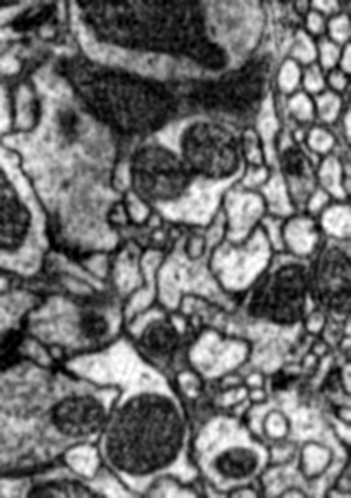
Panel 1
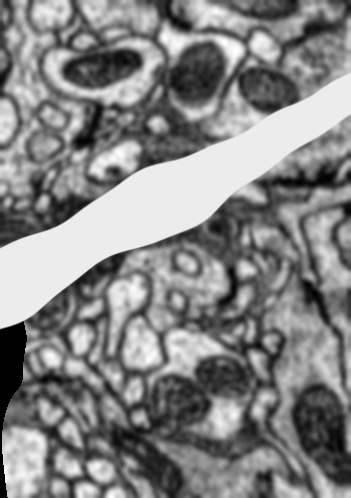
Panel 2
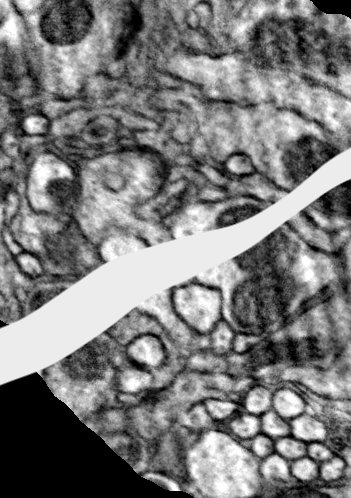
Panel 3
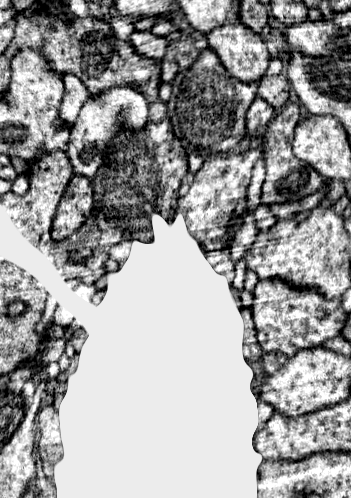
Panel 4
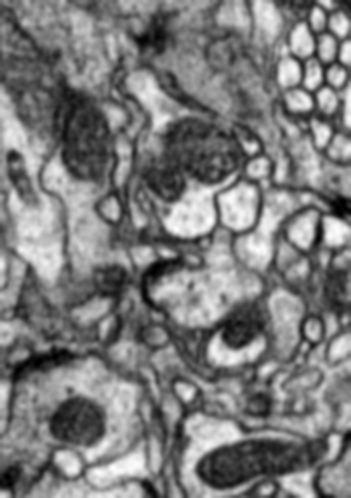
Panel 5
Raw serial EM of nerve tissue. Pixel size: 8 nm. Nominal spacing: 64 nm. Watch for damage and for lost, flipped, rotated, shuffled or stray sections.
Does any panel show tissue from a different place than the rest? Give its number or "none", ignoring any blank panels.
4

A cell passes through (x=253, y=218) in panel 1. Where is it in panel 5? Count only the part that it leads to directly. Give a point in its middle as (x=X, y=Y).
(x=238, y=209)

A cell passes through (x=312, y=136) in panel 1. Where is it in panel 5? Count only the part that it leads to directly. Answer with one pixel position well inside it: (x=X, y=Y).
(x=322, y=131)

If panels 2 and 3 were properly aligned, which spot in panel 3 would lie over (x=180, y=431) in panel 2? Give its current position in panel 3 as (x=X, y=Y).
(x=287, y=315)

